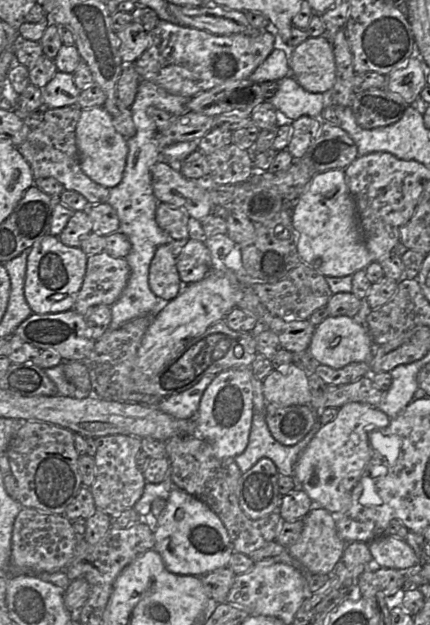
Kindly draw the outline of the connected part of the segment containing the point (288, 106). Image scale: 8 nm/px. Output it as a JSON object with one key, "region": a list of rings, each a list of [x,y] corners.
{"region":[[[292,75],[278,81],[278,90],[268,101],[283,121],[291,123],[303,115],[320,118],[322,110],[332,105],[330,90],[324,93],[309,92]]]}

